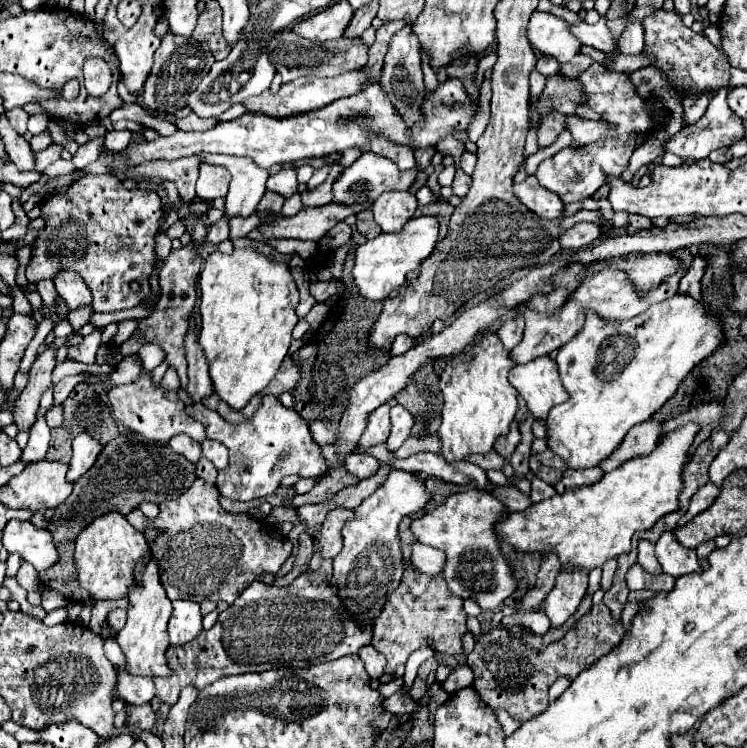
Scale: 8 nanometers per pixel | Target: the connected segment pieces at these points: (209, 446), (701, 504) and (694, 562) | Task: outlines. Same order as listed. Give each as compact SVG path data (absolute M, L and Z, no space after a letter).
M206 439L202 443L202 455L210 459L216 465L216 469L224 469L228 465L228 449L222 443Z
M708 481L706 485L702 485L702 487L694 493L694 497L690 499L690 507L688 507L688 511L682 515L682 519L678 521L678 525L686 525L692 517L696 517L696 515L702 513L704 509L708 509L708 507L714 503L714 499L718 497L718 493L720 493L720 487L718 487L718 485L712 485L710 481Z
M666 531L656 541L656 557L658 557L658 563L662 565L662 571L672 577L682 577L682 575L700 571L696 551L682 547L676 541L674 533L670 533L670 531Z

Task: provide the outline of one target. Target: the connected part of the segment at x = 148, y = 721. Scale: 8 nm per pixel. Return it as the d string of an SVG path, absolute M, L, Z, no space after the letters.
M146 703L146 705L130 705L128 723L138 725L140 729L152 731L154 725L156 725L156 711L152 709L150 703Z

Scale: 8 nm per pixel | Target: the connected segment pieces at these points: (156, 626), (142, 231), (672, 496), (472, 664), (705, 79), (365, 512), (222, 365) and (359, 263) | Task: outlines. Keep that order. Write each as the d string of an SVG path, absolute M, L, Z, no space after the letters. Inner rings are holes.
M148 559L146 563L140 563L136 569L136 579L142 583L142 587L132 587L128 593L130 605L128 605L128 621L124 629L116 635L116 641L126 657L126 671L130 675L140 677L156 677L156 675L168 675L172 673L166 663L166 649L170 645L168 641L168 619L172 613L172 601L166 597L166 591L160 583L156 561Z
M84 175L80 181L74 181L64 195L50 195L42 207L42 217L46 219L46 227L42 235L34 243L34 257L26 269L26 277L30 283L40 279L54 277L60 269L76 271L92 291L94 311L110 313L120 309L132 309L140 305L150 295L148 277L156 263L154 253L154 235L158 233L158 221L162 217L162 203L156 191L146 189L126 189L120 179L112 175ZM138 281L142 293L134 293L130 283Z
M686 423L664 433L652 453L624 461L618 469L604 473L594 485L556 493L550 499L534 503L532 509L510 513L504 521L496 523L498 537L518 551L540 551L542 555L556 551L562 565L570 563L588 571L602 567L604 561L630 551L630 541L636 531L646 531L660 517L680 509L678 489L682 489L682 471L698 431L698 423Z
M596 603L560 641L550 643L542 651L534 651L506 627L490 629L476 637L476 645L468 655L468 667L474 673L476 691L486 705L492 709L506 709L520 723L540 715L548 707L548 689L558 677L578 677L584 669L620 645L624 627L610 617L608 607Z
M656 9L650 17L642 21L642 27L646 41L644 53L654 59L654 67L662 69L668 75L668 79L676 83L684 97L698 95L704 91L716 91L728 85L730 79L728 59L720 55L720 51L708 41L704 33L694 33L692 29L684 27L678 13Z
M392 469L386 481L372 495L368 495L360 507L354 509L356 517L346 521L348 525L342 529L344 547L334 557L334 575L330 583L336 585L338 595L346 607L364 607L360 611L352 611L356 621L374 621L380 615L384 601L398 587L404 571L398 525L404 515L420 511L430 499L432 493L426 491L426 485L418 475Z
M246 247L234 249L228 255L220 251L210 253L200 273L200 289L202 289L200 345L210 365L214 391L232 409L240 411L252 399L252 395L260 393L272 381L290 349L292 329L298 323L296 315L296 305L300 301L298 287L288 263L278 263L270 255L262 255L256 249Z
M420 215L408 219L400 233L380 233L376 239L366 241L356 249L356 265L354 265L354 281L364 299L384 301L390 291L398 289L406 283L406 275L414 271L424 257L428 257L438 241L440 223L434 215Z

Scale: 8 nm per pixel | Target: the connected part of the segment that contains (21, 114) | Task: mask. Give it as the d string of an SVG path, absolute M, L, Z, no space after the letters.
M16 107L16 109L12 109L12 111L6 111L6 115L8 115L8 121L14 125L14 129L16 129L16 133L26 133L26 123L28 123L29 115L22 109L22 107Z

